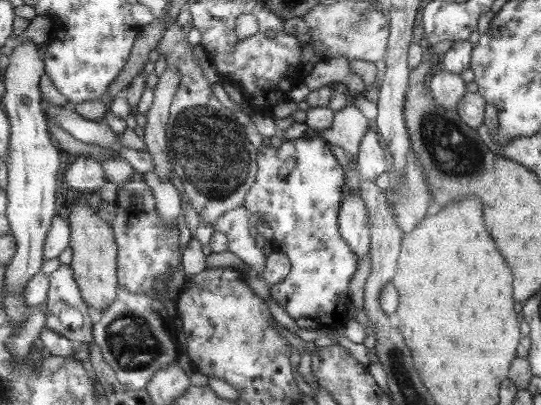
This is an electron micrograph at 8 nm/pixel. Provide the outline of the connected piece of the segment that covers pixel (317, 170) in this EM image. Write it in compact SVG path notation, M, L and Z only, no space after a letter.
M304 137L285 141L280 147L268 147L263 144L257 149L256 182L243 203L250 215L258 213L260 219L268 223L274 231L271 239L274 251L286 255L292 264L290 275L286 276L284 281L270 285L271 297L286 309L286 313L294 320L299 317L311 317L320 323L322 328L345 325L349 320L350 306L353 305L348 295L348 283L356 273L359 258L340 232L344 183L346 183L344 169L332 155L328 143L320 137L308 141Z

